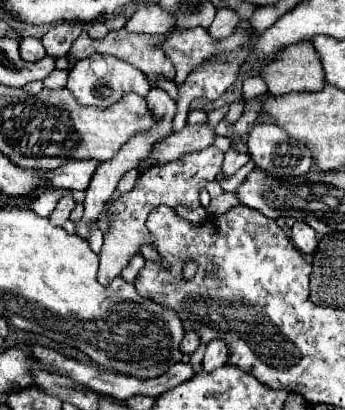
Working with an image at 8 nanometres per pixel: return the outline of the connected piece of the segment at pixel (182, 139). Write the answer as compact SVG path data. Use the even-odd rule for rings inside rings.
M208 122L186 124L180 132L174 132L168 138L164 138L160 144L156 144L148 160L144 160L144 164L140 164L138 170L146 168L152 160L156 160L156 164L166 164L168 160L176 160L188 152L208 148L214 144L214 138L216 138L216 130L210 128Z

